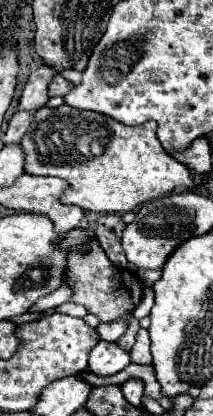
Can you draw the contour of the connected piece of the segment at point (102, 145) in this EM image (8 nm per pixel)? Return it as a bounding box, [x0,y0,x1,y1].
[22,106,192,214]

